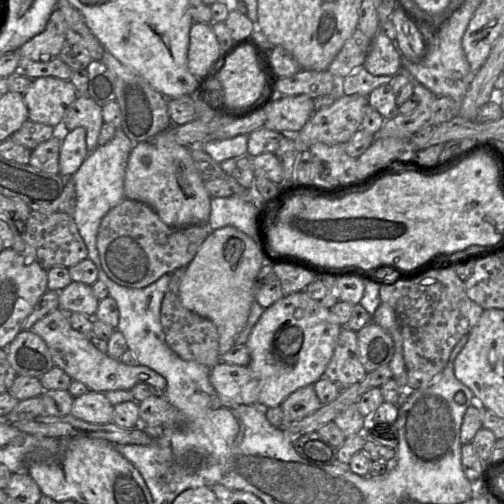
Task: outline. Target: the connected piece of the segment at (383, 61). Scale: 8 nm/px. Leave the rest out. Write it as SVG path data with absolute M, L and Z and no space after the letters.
M381 30L373 37L363 68L374 76L394 76L401 69L401 54Z

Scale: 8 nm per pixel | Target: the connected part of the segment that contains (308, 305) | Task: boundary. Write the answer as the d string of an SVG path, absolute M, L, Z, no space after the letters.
M303 290L285 295L265 309L245 343L251 356L248 367L260 384L257 405L263 409L280 406L296 390L314 385L321 379L333 356L342 328L329 308L320 305Z

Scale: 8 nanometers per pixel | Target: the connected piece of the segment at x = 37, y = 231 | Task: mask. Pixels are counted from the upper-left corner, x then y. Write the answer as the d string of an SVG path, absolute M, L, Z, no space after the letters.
M31 211L26 223L23 240L28 246L28 253L24 254L30 254L46 270L55 266L64 266L69 268L88 258L87 247L79 234L74 218L59 211L53 213Z

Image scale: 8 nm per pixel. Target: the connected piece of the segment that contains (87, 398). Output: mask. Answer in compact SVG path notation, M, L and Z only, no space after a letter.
M89 390L86 394L74 398L71 415L92 424L112 422L114 406L104 393Z

